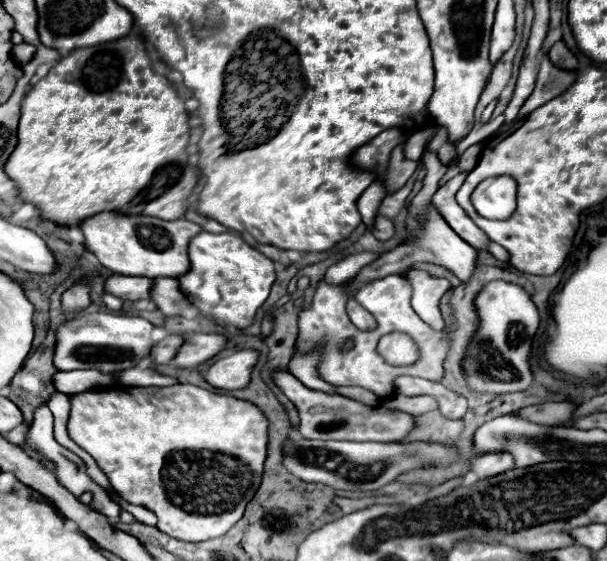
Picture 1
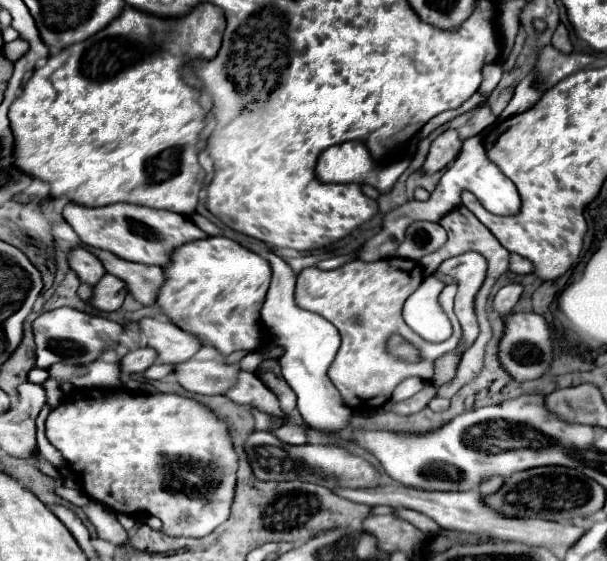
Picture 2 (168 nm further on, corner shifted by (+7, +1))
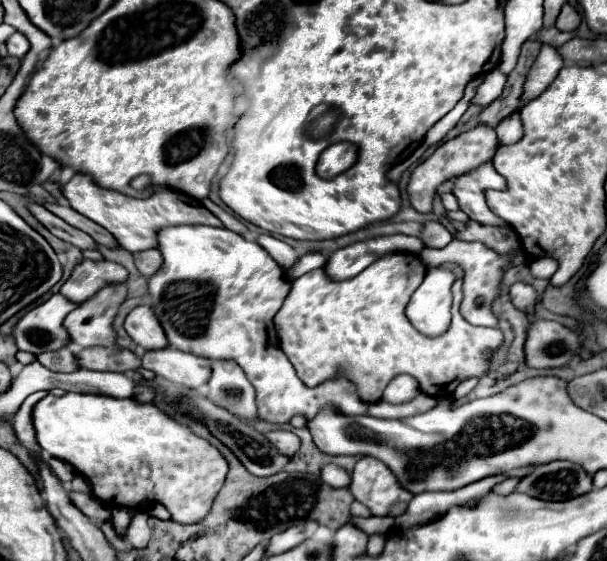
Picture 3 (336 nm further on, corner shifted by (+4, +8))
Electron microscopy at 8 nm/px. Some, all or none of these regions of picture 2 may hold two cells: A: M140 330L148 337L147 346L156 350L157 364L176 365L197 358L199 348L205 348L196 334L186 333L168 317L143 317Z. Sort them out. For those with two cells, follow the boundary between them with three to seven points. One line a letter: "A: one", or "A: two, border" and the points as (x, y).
A: one

